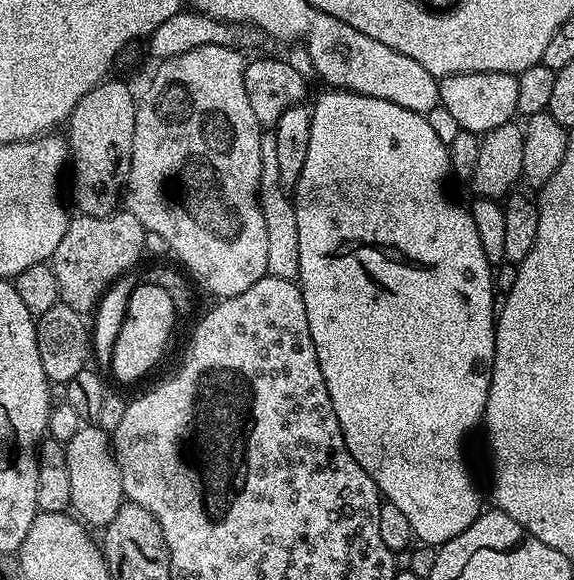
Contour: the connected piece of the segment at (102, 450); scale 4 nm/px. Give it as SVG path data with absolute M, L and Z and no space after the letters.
M83 424L76 436L72 436L72 440L68 440L64 445L68 456L68 477L72 487L70 510L87 527L104 528L112 520L112 516L120 512L126 498L111 435L101 430L97 424Z

